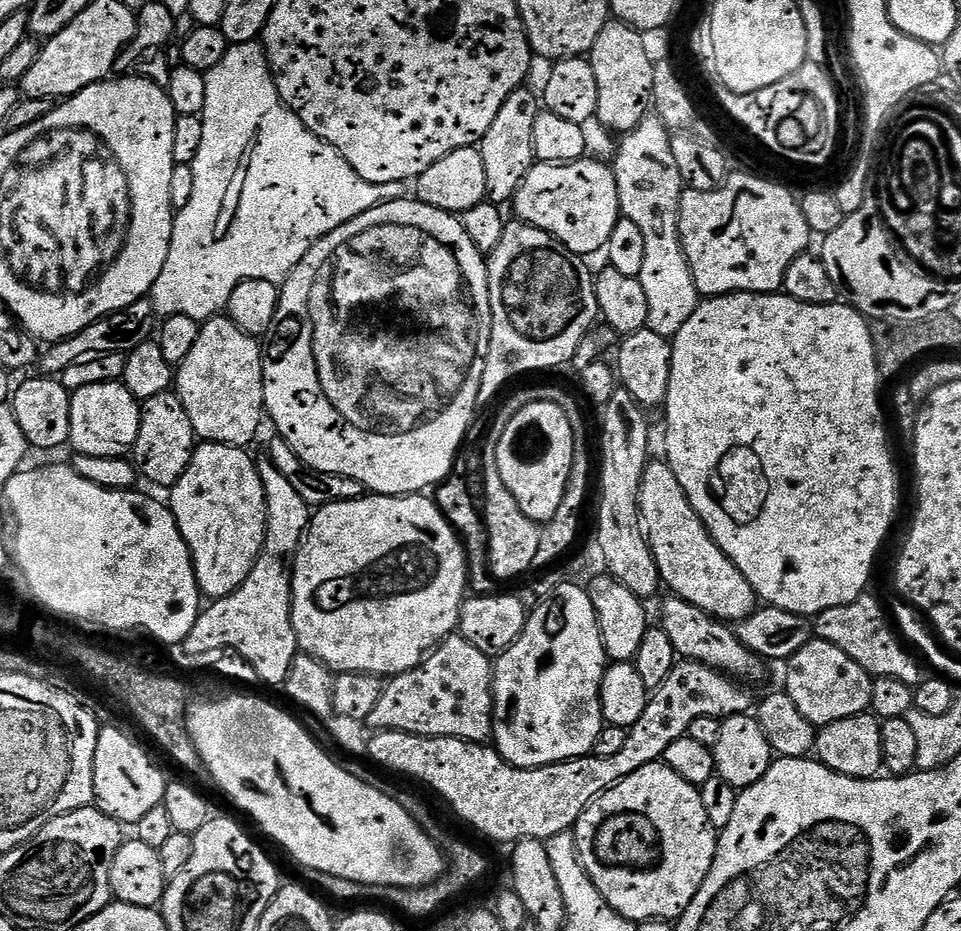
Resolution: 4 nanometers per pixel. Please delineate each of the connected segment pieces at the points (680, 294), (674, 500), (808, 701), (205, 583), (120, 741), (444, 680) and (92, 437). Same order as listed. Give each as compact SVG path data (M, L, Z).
M646 115L642 118L642 122L638 122L634 131L621 139L624 141L616 152L616 164L614 163L618 182L618 202L623 219L634 222L634 226L642 230L642 238L646 241L646 258L642 262L638 279L642 282L642 290L646 290L647 327L654 330L654 334L662 334L669 338L676 337L678 330L686 326L690 314L694 314L694 310L702 302L680 241L680 195L685 192L686 187L671 149L672 138L673 133L664 125L660 116Z
M653 459L644 470L644 481L640 487L640 518L644 531L648 533L648 544L652 547L663 587L668 588L667 591L671 595L681 596L686 602L698 606L698 610L706 610L706 614L725 622L745 620L749 614L756 611L756 591L736 569L734 562L730 562L730 558L726 558L726 554L714 542L702 518L698 518L694 506L690 506L686 490L682 490L678 478L674 478L674 470L663 459Z
M812 639L787 661L786 668L788 673L784 676L783 687L788 697L794 706L798 706L802 718L816 725L817 729L842 718L865 715L871 709L873 677L862 666L858 666L850 654L838 650L838 646L830 642Z
M201 443L192 455L190 466L186 466L178 482L170 489L172 513L182 538L192 551L198 586L209 601L221 600L246 582L266 538L266 498L262 478L257 461L252 461L246 453L244 448L234 448L230 444Z
M101 727L98 746L94 750L94 801L95 807L105 812L110 818L120 821L121 825L134 826L138 818L143 818L154 806L164 803L164 786L166 777L160 768L127 736L116 728Z
M459 634L446 637L424 663L385 683L378 706L370 710L367 727L376 732L405 732L419 736L453 736L484 742L492 736L493 661Z
M117 382L115 384L99 384L98 386L86 386L82 390L71 393L72 405L70 406L70 434L68 439L71 447L76 447L75 450L82 456L97 456L98 458L106 458L107 456L124 456L131 453L136 446L136 439L138 438L138 426L140 425L140 404L135 396L130 394L130 390L125 388L123 383Z

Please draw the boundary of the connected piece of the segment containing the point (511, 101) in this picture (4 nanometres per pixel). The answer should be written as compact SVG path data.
M525 86L518 89L506 102L502 102L502 110L494 117L490 130L479 142L482 154L482 166L486 166L486 197L494 204L507 205L522 186L526 174L537 163L534 154L534 118L542 111L542 100Z

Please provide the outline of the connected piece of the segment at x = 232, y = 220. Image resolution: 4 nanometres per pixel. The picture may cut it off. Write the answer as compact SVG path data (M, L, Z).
M260 42L250 44L233 44L226 50L226 58L222 58L222 62L218 62L218 66L214 66L214 70L204 73L204 81L206 82L206 106L202 113L204 125L202 126L202 146L198 149L198 158L194 158L192 163L192 173L194 174L194 194L190 198L190 202L186 202L186 206L182 206L175 213L172 222L172 237L170 238L170 254L166 254L166 266L162 266L162 274L158 274L158 282L154 282L150 293L150 299L157 313L161 317L185 316L186 318L194 318L198 321L211 320L213 316L221 315L227 309L230 302L230 294L234 294L234 290L244 280L265 280L277 286L283 284L286 277L290 274L290 270L294 270L294 266L298 266L298 262L302 262L302 258L306 258L306 250L310 250L310 246L314 246L314 242L318 242L326 234L330 234L330 230L338 230L338 226L342 226L346 222L350 222L358 214L366 214L366 210L370 210L374 206L383 204L386 200L402 200L409 195L410 188L405 182L386 182L385 184L375 184L374 182L366 182L366 178L362 178L362 174L358 174L354 170L354 166L350 166L350 162L346 162L346 158L342 158L342 154L338 154L338 150L334 150L334 146L330 146L326 142L322 142L322 138L318 138L310 130L306 130L306 126L298 119L280 101L280 95L276 89L276 79L272 76L272 68L268 64L268 55L264 53L264 45Z

